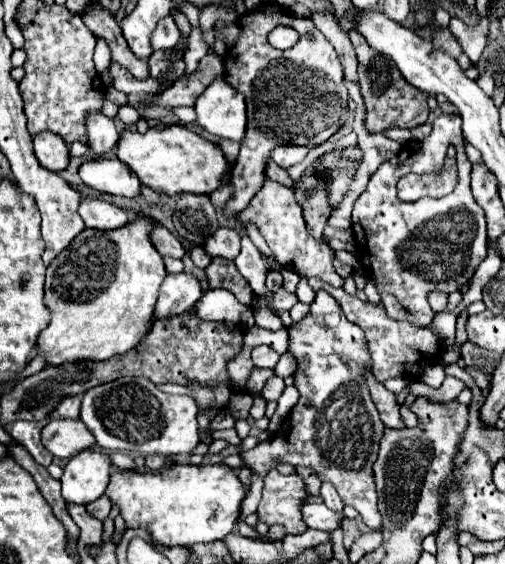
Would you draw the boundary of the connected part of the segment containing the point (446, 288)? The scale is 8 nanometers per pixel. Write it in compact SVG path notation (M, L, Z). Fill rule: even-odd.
M442 114L434 120L432 124L432 134L422 141L412 141L403 147L398 155L384 164L372 174L368 188L356 198L354 210L352 210L352 230L354 230L354 242L356 250L360 254L360 262L366 270L376 280L382 304L388 312L390 318L396 320L410 320L414 324L430 324L434 314L428 314L428 300L426 294L432 290L440 292L456 292L462 288L462 284L468 284L474 276L474 270L478 264L486 258L486 222L484 222L484 212L482 208L474 202L472 192L470 192L470 172L472 164L468 162L465 152L464 138L462 138L462 120L458 114ZM450 145L456 148L456 164L458 170L458 183L454 192L444 198L422 198L418 202L402 202L397 198L397 182L403 176L414 174L440 174L444 168L444 158L446 150Z

